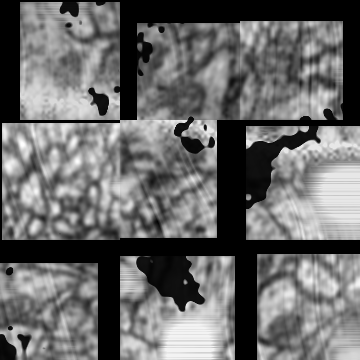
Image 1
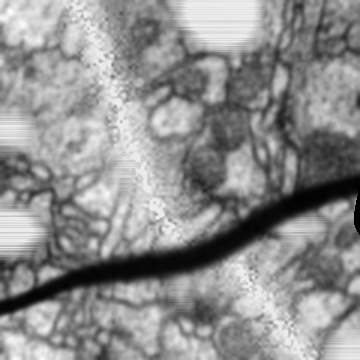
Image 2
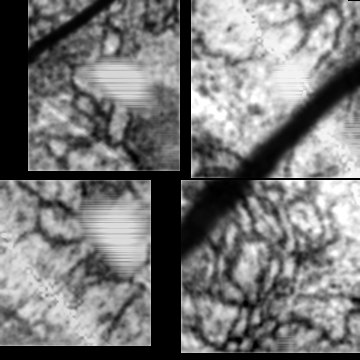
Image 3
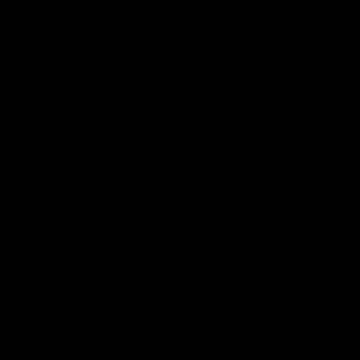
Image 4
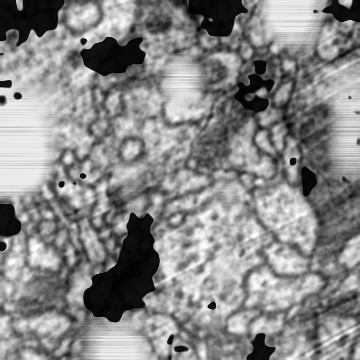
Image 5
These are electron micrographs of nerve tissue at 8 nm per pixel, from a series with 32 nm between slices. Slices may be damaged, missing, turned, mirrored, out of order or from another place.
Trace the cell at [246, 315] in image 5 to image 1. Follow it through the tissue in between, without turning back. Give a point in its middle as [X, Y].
[261, 353]

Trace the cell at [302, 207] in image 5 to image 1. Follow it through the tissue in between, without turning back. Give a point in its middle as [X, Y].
[295, 210]

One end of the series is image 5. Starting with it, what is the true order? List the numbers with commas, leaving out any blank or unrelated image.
5, 3, 2, 1

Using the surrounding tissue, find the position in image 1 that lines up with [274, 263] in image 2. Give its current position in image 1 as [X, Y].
[314, 323]

